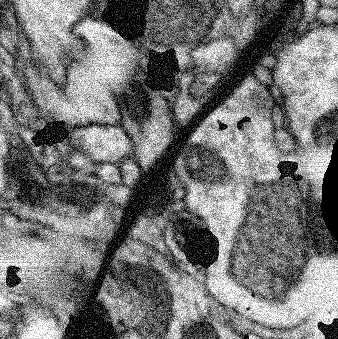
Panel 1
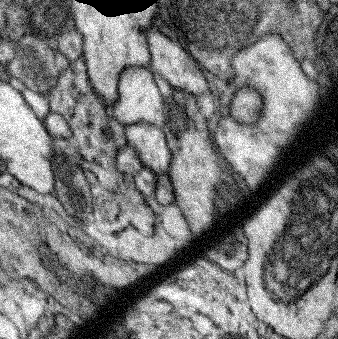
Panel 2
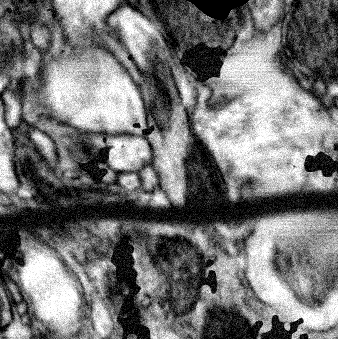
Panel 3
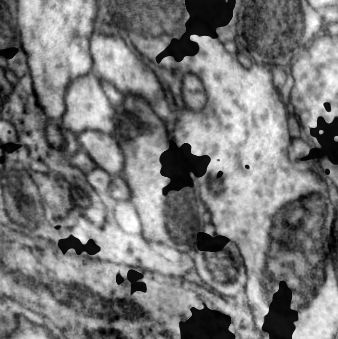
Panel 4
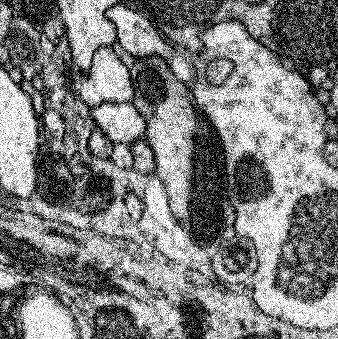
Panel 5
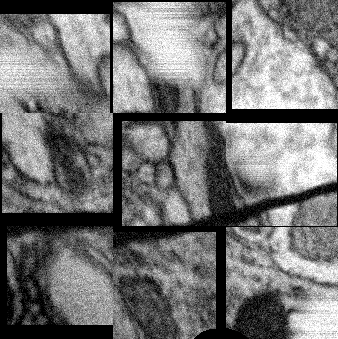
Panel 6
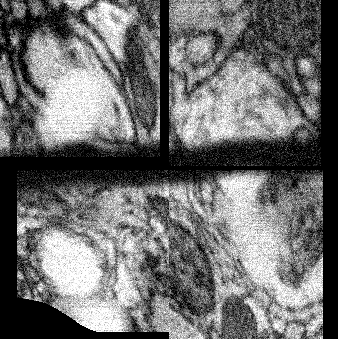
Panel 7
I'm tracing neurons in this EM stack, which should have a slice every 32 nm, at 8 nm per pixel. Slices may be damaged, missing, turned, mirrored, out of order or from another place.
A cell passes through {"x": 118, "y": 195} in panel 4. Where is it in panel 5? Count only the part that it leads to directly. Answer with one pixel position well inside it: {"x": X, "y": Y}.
{"x": 143, "y": 155}

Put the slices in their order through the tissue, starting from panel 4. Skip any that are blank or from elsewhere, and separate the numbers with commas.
4, 2, 6, 5, 1, 3, 7

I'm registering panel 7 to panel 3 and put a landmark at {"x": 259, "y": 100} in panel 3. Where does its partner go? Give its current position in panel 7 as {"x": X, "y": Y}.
{"x": 225, "y": 84}

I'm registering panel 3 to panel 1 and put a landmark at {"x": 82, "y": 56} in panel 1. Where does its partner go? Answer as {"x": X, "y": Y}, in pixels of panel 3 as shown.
{"x": 117, "y": 48}

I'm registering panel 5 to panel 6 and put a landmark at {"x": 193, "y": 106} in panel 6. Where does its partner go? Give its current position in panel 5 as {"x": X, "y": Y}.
{"x": 189, "y": 101}

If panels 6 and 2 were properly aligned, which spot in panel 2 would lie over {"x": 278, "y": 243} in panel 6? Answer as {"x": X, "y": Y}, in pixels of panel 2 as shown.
{"x": 250, "y": 273}

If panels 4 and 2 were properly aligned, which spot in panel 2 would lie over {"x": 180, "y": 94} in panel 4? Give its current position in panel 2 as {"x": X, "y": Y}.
{"x": 229, "y": 103}

